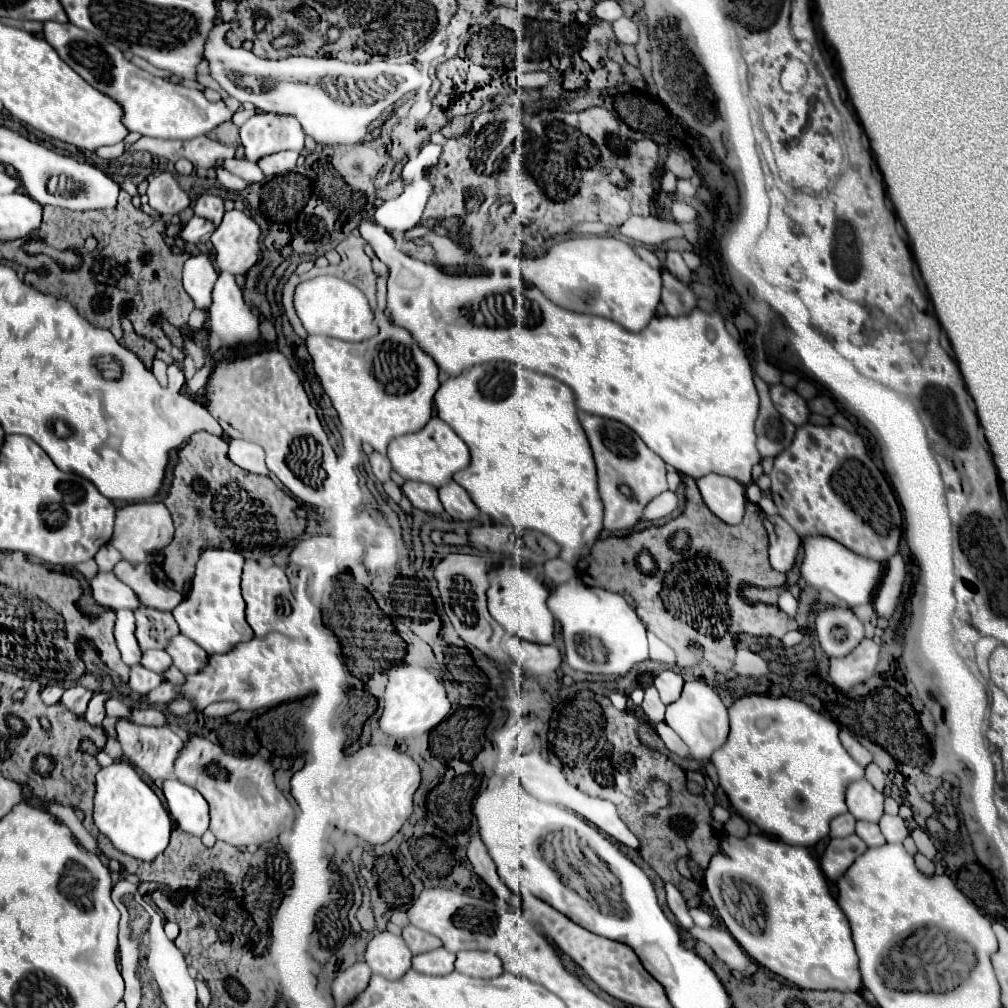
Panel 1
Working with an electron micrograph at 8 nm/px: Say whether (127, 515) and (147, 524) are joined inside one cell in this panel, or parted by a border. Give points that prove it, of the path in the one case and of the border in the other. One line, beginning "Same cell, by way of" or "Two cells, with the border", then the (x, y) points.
Same cell, by way of (136, 522)

